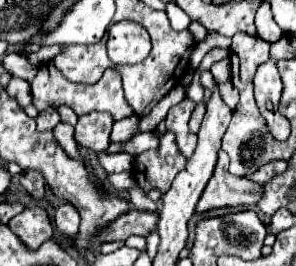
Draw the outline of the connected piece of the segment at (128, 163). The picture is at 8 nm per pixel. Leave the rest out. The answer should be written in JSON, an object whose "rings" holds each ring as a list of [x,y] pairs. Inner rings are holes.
{"rings":[[[99,153],[99,163],[107,173],[121,173],[121,171],[131,171],[133,169],[133,155],[129,153]]]}

